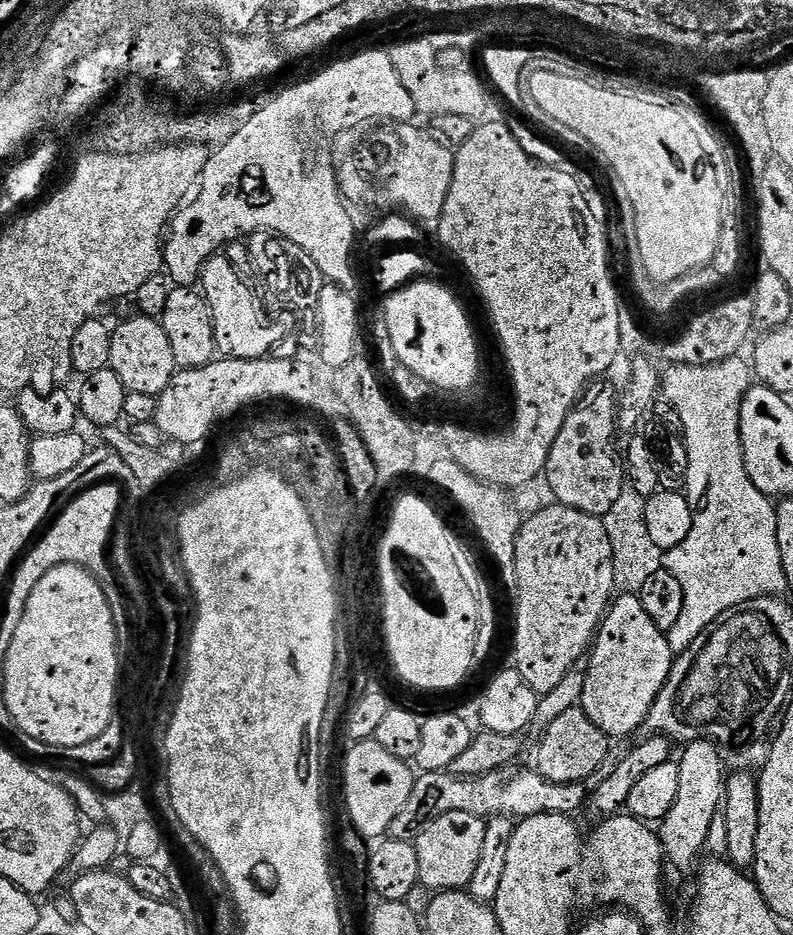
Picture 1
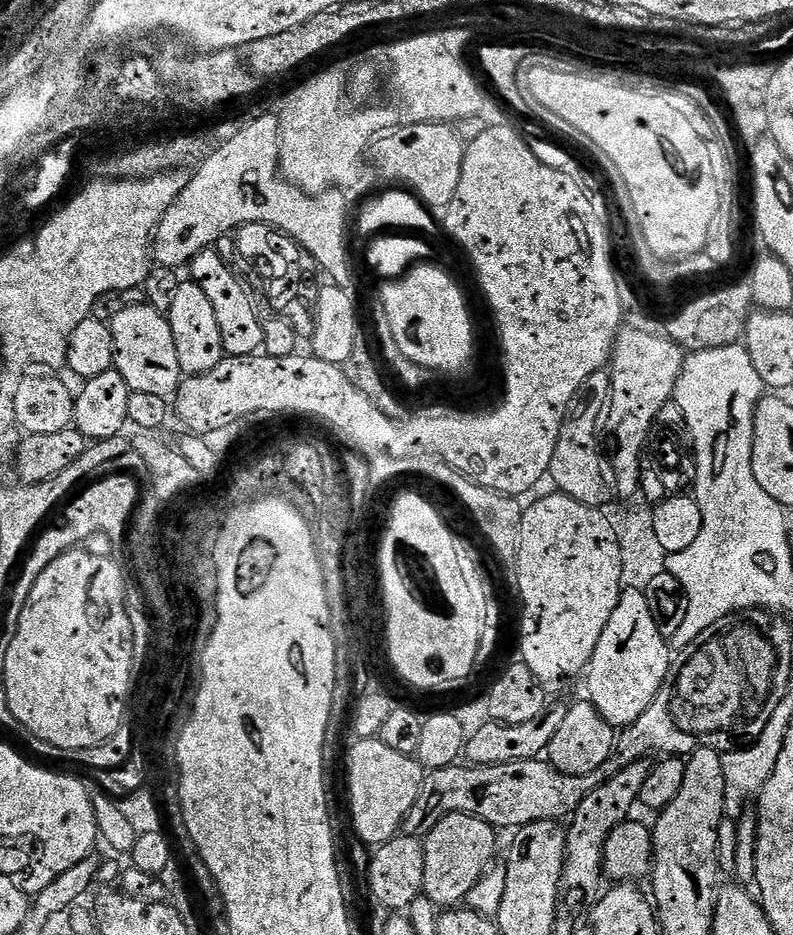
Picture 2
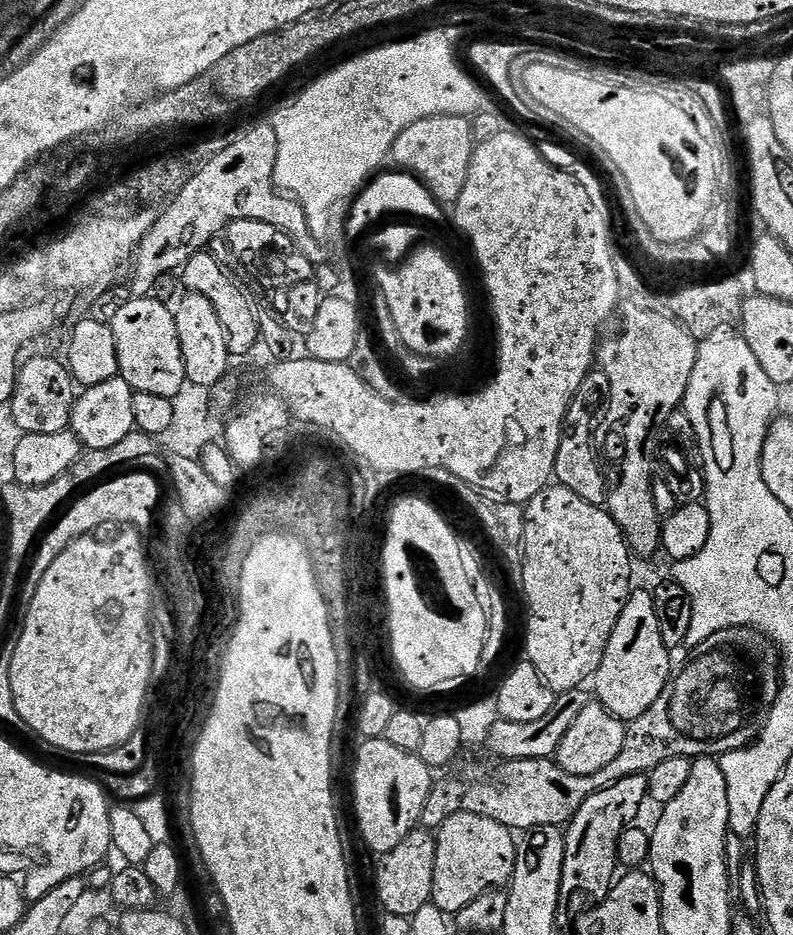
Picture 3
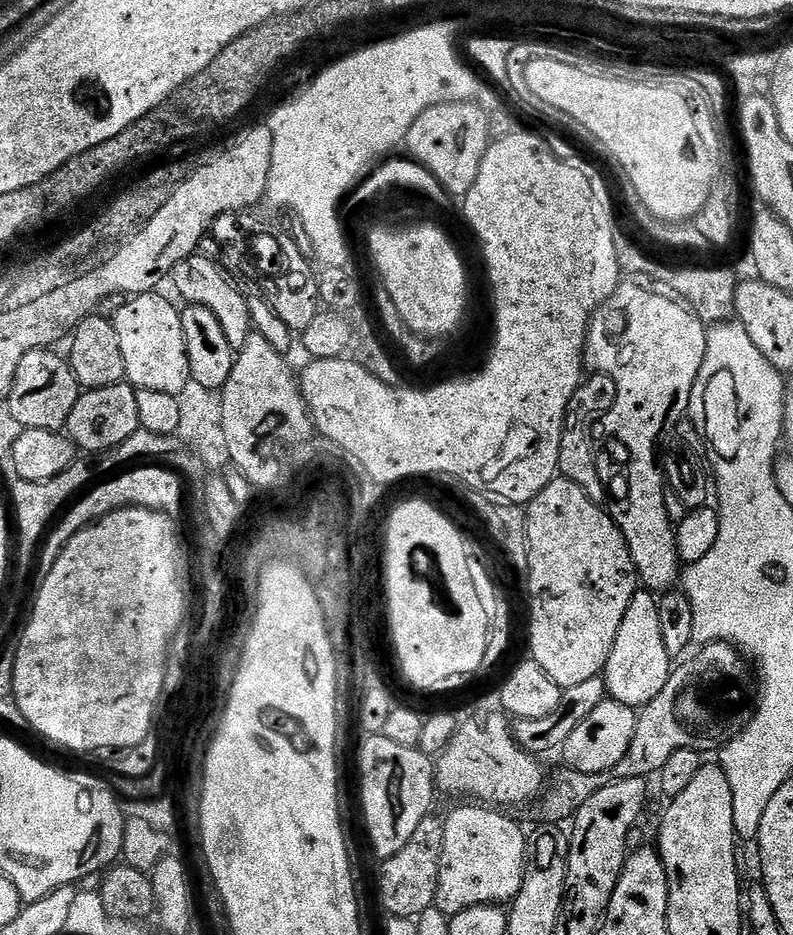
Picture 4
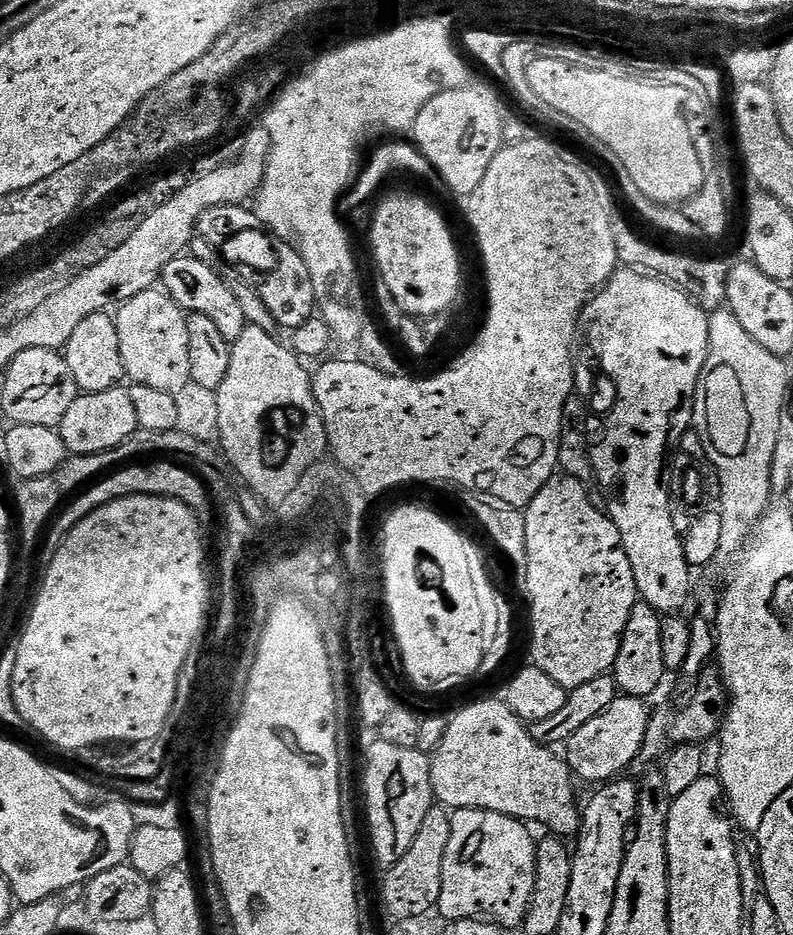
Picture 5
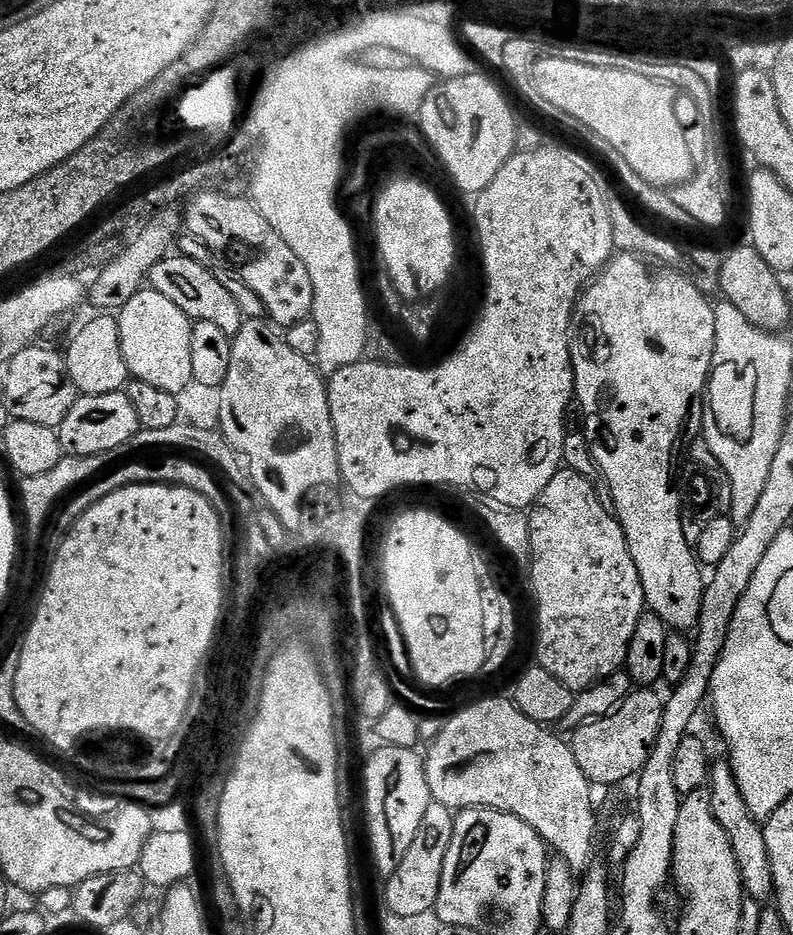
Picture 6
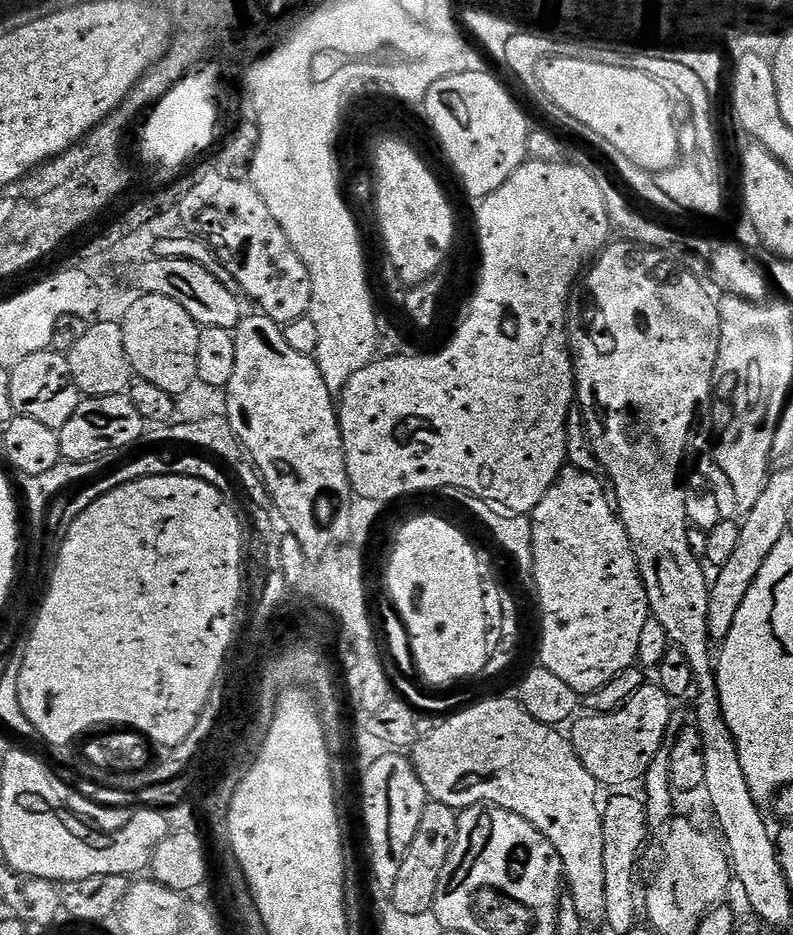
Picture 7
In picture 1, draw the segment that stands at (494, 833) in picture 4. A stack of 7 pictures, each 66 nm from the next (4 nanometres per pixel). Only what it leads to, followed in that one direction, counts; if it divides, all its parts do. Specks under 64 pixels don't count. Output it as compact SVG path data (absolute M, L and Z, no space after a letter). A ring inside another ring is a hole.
M451 812L434 818L414 842L418 850L420 883L432 894L467 889L478 867L485 837L485 821L474 814Z

